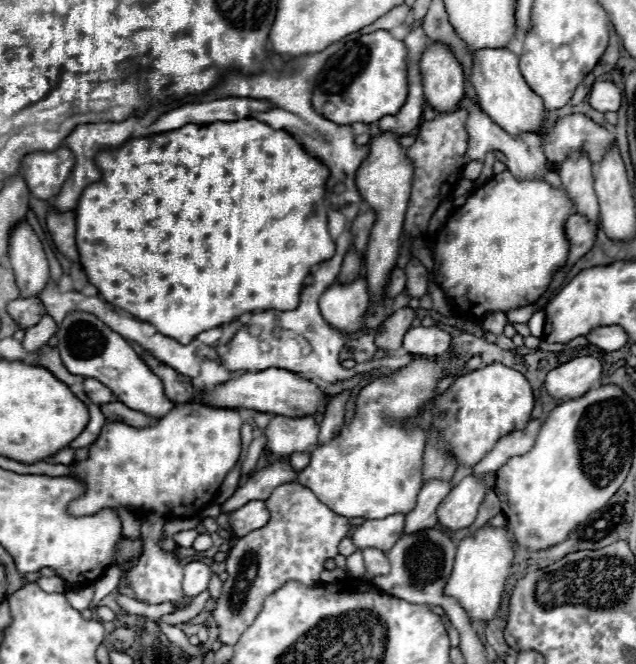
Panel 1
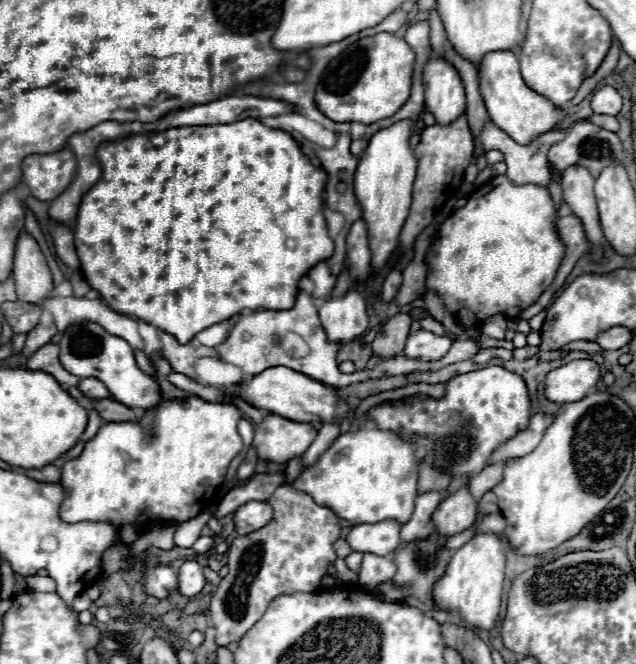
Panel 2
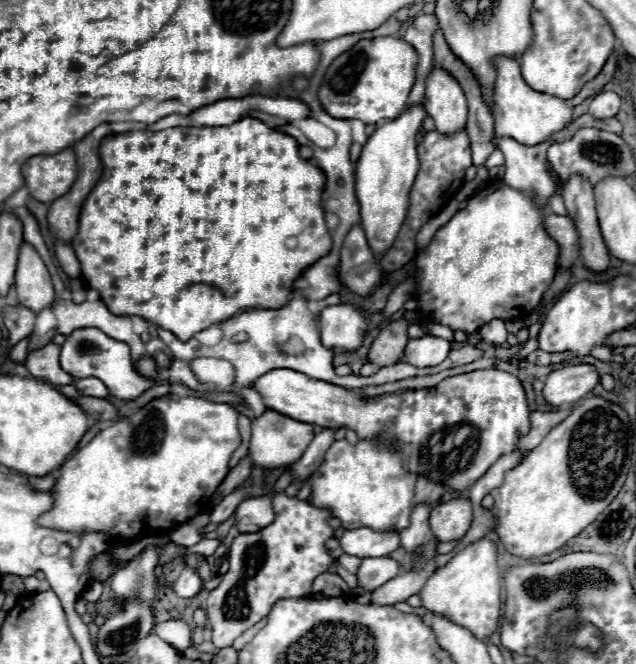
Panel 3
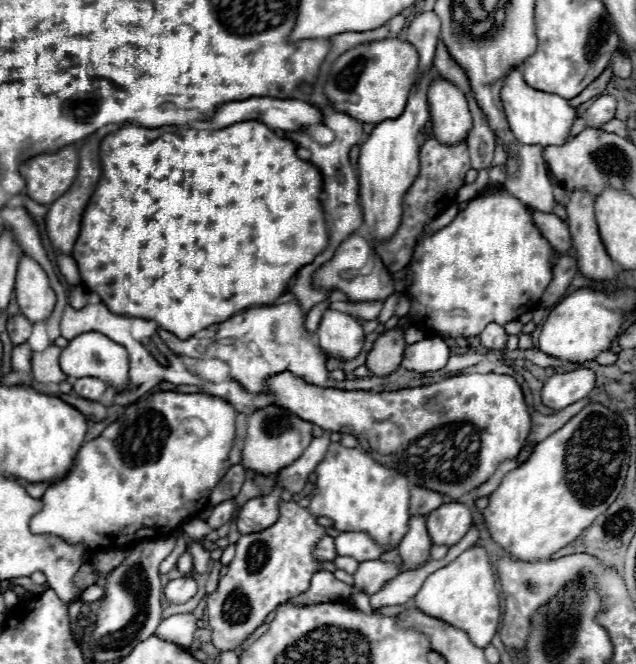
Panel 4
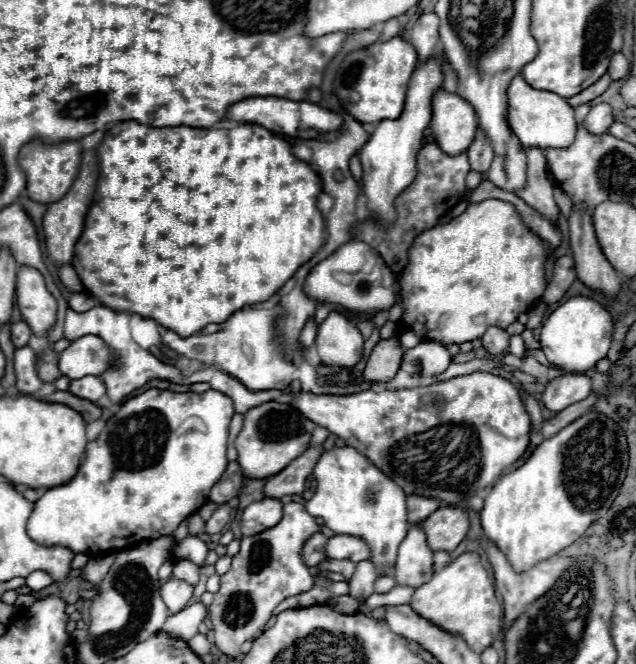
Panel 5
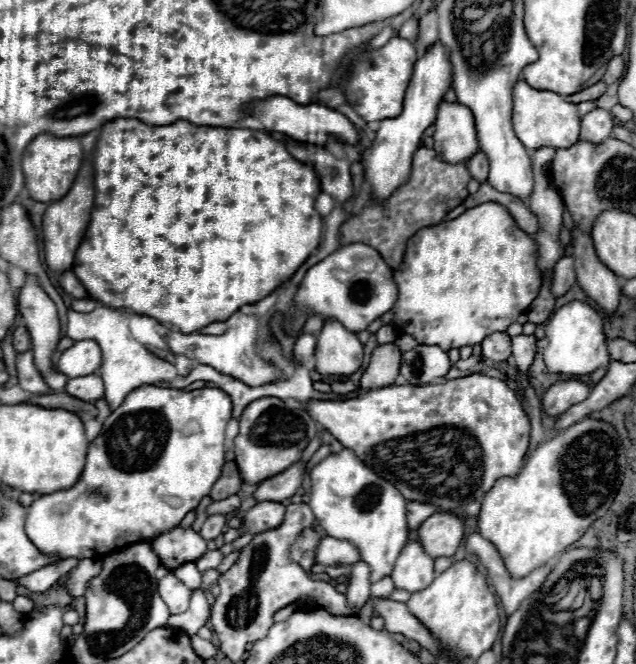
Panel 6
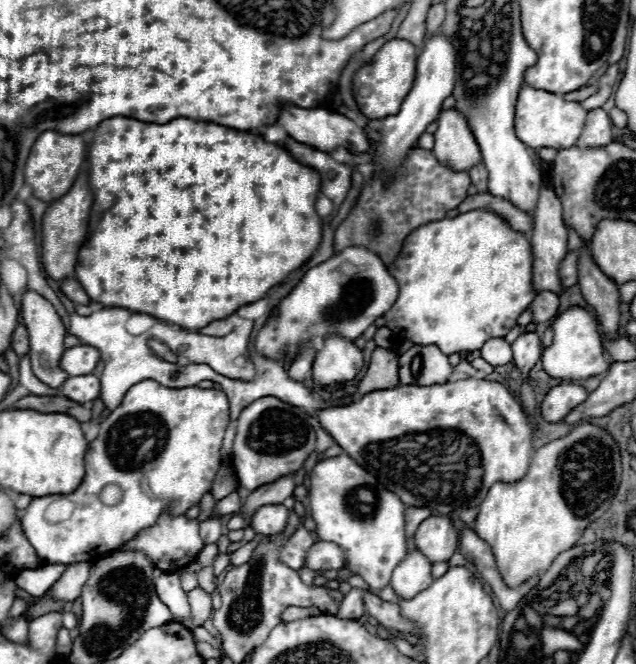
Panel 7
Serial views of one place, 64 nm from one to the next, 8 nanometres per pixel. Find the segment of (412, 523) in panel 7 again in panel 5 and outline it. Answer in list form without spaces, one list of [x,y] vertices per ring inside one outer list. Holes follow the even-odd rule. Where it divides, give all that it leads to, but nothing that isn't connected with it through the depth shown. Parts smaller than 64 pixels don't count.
[[[418,494],[408,496],[408,522],[422,522],[440,508],[440,500]]]

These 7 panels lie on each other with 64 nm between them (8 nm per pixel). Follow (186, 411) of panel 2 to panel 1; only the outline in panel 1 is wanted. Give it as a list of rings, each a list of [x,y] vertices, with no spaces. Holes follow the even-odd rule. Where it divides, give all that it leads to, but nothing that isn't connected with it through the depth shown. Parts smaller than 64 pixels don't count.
[[[194,402],[176,406],[170,414],[158,418],[150,428],[132,428],[122,422],[106,424],[98,440],[90,446],[90,458],[72,464],[74,472],[70,472],[70,476],[86,484],[86,494],[70,504],[70,514],[82,516],[96,514],[102,508],[118,510],[120,506],[138,506],[134,508],[138,516],[150,512],[156,512],[160,516],[196,516],[204,506],[210,504],[226,474],[238,462],[242,424],[244,422],[236,410],[208,408]]]

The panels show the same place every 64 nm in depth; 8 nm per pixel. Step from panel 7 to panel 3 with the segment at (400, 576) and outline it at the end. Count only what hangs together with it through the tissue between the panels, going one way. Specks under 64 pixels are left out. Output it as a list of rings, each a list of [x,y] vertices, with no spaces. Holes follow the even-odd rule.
[[[416,504],[414,510],[412,510],[412,518],[410,518],[410,526],[404,528],[400,532],[400,542],[402,542],[402,548],[406,552],[412,552],[418,550],[420,546],[428,544],[434,536],[432,536],[432,530],[430,530],[430,512],[432,512],[432,504]]]

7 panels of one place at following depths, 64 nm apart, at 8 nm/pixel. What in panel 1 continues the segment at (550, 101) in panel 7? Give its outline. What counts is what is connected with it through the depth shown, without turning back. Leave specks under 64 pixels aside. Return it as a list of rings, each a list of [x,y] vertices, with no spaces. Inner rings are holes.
[[[482,48],[474,52],[470,84],[476,90],[478,104],[484,114],[488,114],[500,128],[510,134],[520,132],[538,132],[544,126],[544,110],[542,98],[530,90],[526,80],[518,70],[518,56],[512,54],[508,48]]]

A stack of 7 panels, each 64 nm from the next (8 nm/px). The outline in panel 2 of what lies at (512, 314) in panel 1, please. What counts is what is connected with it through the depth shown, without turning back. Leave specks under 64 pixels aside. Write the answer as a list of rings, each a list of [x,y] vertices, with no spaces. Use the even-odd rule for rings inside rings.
[[[562,216],[556,220],[556,230],[558,230],[558,236],[560,240],[566,244],[566,256],[558,268],[558,274],[554,278],[554,282],[550,284],[550,288],[538,298],[538,302],[530,308],[524,308],[516,318],[518,320],[530,320],[532,316],[536,316],[540,310],[544,310],[554,294],[564,286],[568,274],[572,272],[574,264],[578,262],[580,256],[584,256],[588,252],[588,238],[586,238],[586,232],[584,232],[584,226],[582,226],[582,220],[578,216]]]

